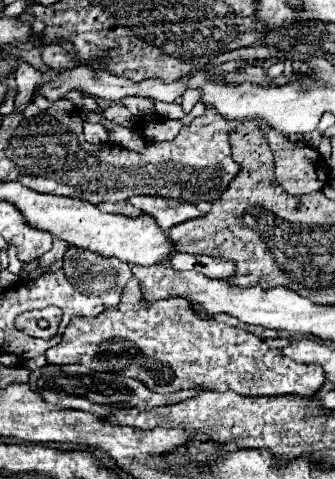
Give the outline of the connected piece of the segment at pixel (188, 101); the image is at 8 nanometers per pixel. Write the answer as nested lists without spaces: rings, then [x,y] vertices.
[[[187,89],[182,96],[182,108],[185,114],[188,114],[192,108],[200,101],[201,92],[197,89]]]

